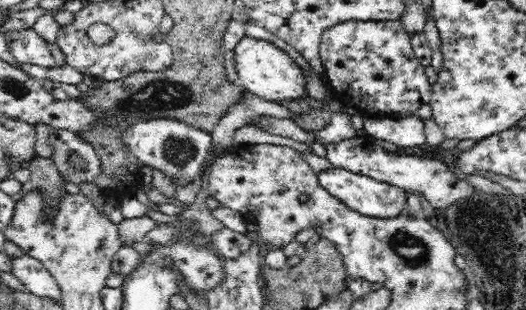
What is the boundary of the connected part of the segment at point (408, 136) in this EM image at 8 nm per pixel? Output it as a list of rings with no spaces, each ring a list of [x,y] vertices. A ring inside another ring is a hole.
[[[364,114],[363,131],[370,138],[384,139],[403,148],[425,143],[426,128],[423,120],[417,116],[396,119]]]

